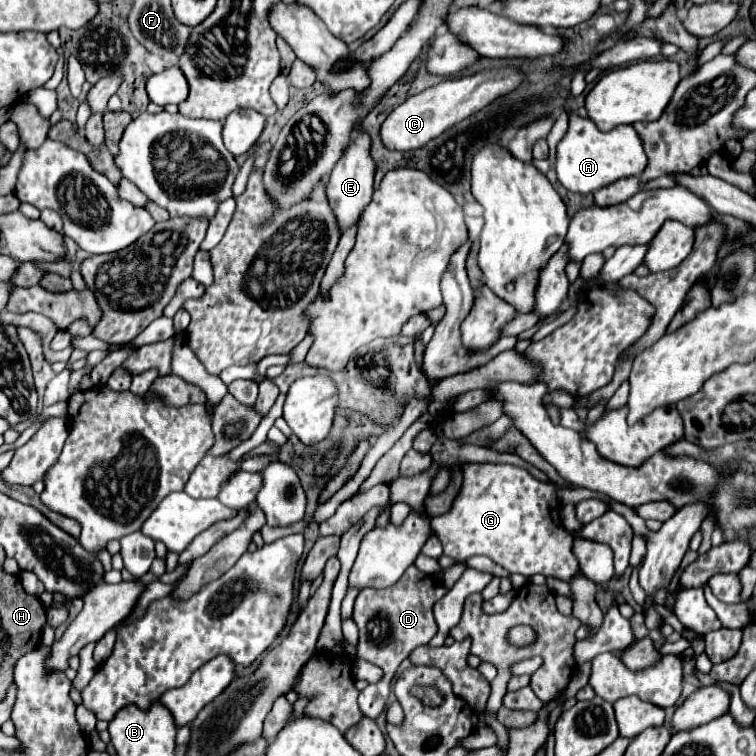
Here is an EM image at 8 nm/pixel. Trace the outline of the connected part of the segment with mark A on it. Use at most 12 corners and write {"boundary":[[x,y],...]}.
{"boundary":[[569,118],[557,178],[589,194],[639,176],[647,154],[633,126],[601,132]]}

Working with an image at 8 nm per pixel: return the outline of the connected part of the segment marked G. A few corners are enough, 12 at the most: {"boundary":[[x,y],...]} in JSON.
{"boundary":[[463,464],[443,554],[511,574],[581,574],[555,486]]}

